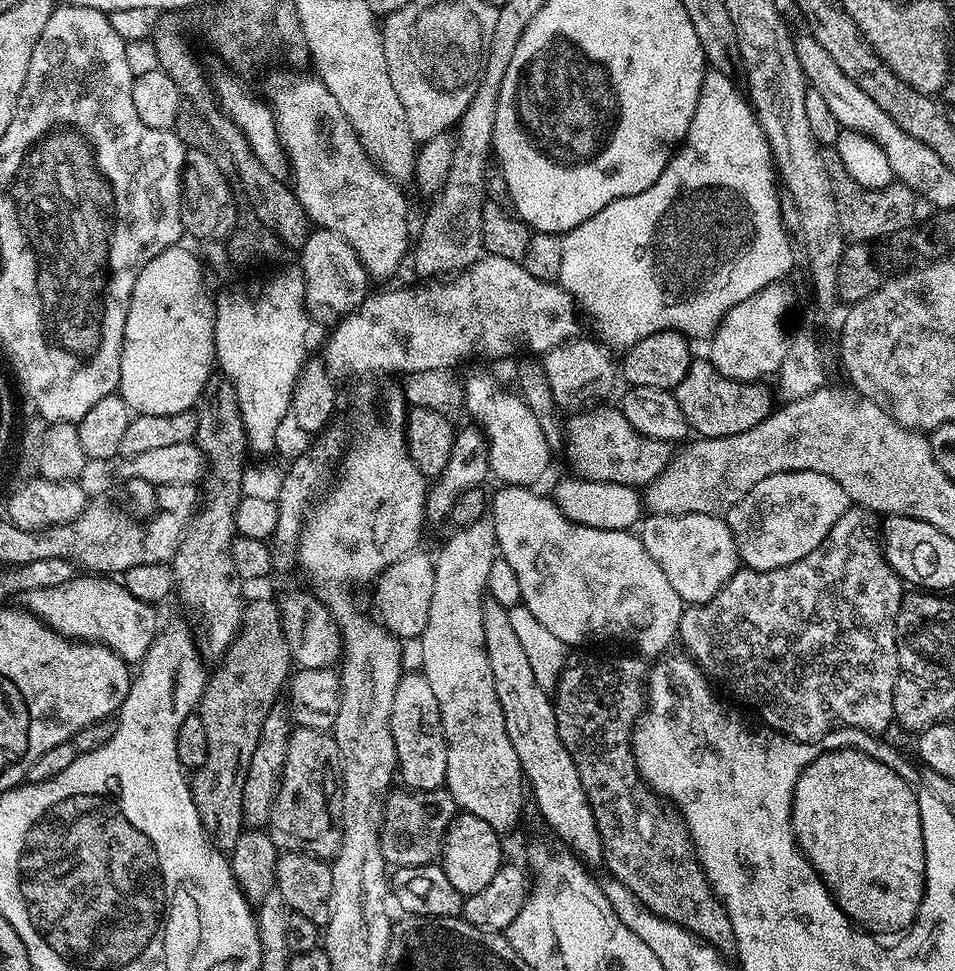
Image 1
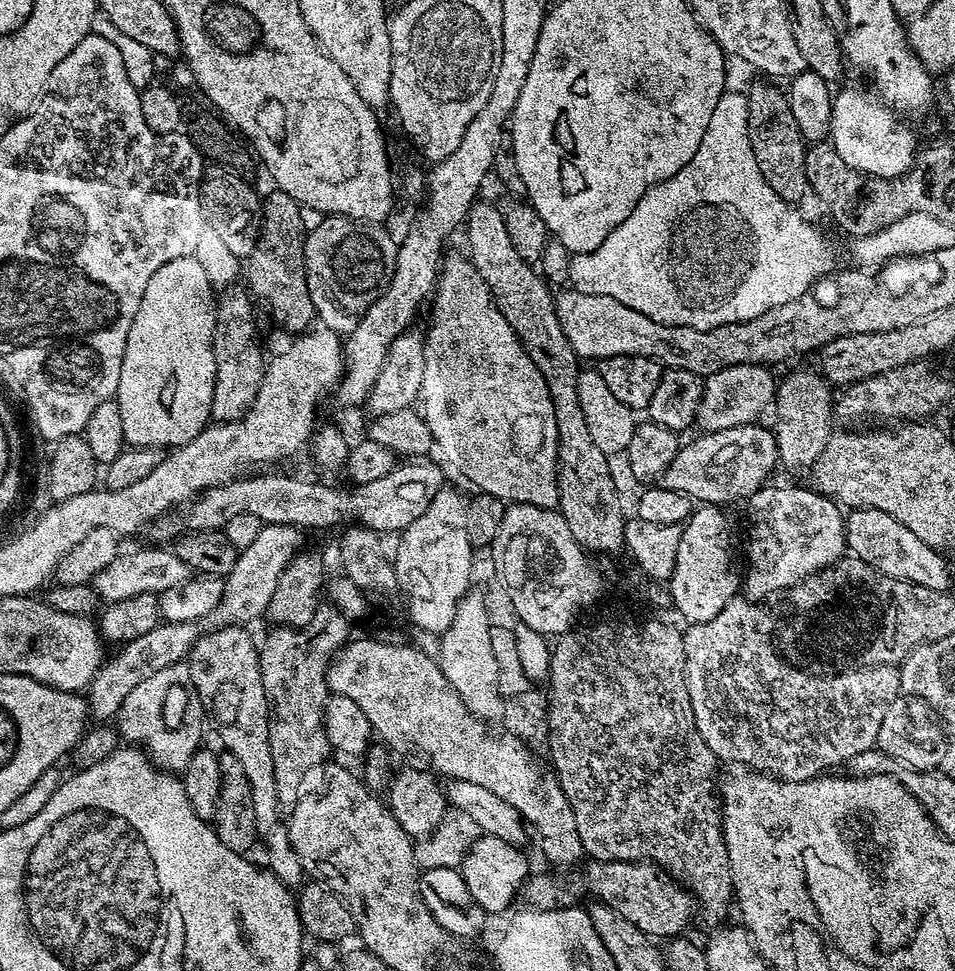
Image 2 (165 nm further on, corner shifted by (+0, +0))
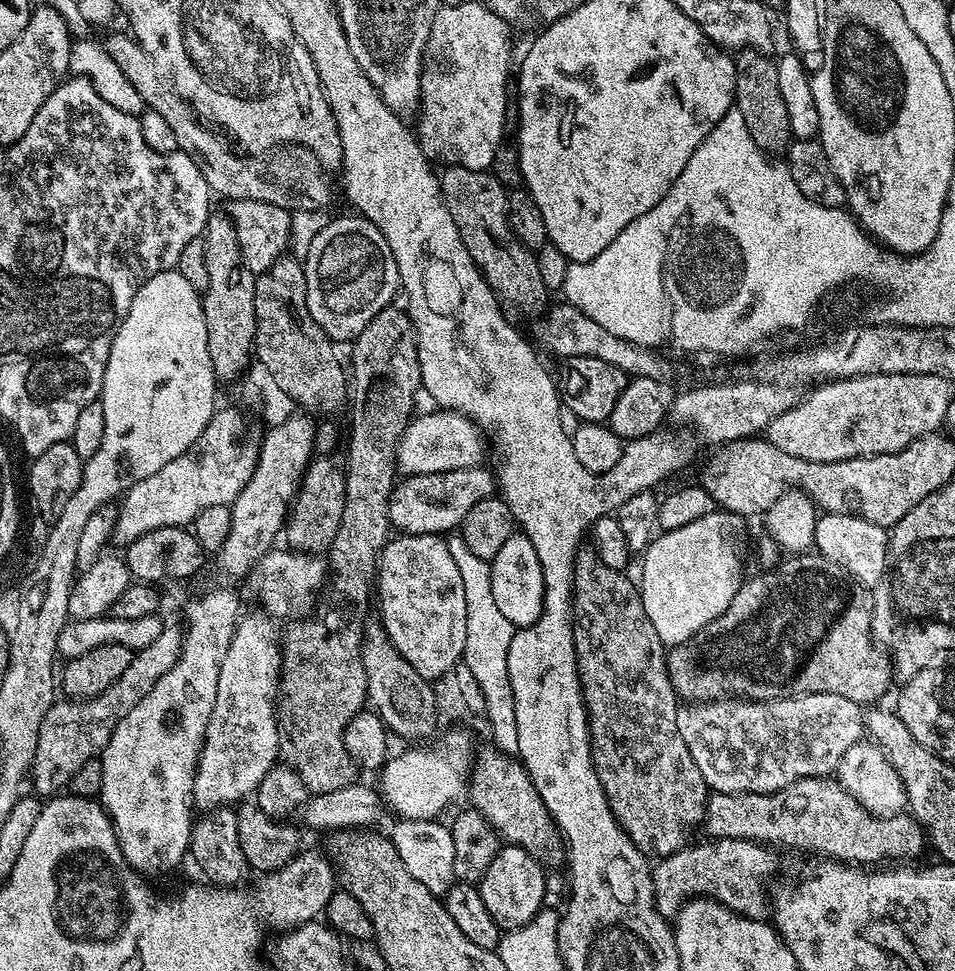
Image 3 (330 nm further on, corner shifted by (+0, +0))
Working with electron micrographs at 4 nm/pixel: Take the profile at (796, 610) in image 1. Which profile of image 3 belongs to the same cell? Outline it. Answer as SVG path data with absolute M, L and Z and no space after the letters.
M810 694L785 696L783 700L753 702L743 698L725 698L711 702L684 702L677 707L678 734L690 750L690 758L706 778L712 792L738 794L753 792L768 795L777 792L802 778L831 777L839 759L854 743L865 735L864 712L861 705L842 698L842 694Z

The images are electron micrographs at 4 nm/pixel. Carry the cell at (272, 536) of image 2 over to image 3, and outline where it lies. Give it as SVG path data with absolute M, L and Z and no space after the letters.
M165 626L150 646L133 655L130 666L126 666L126 670L122 670L118 679L104 691L87 698L57 699L50 710L46 710L46 718L42 718L42 726L38 730L38 746L30 769L30 784L32 780L36 787L35 795L48 798L59 793L84 763L99 757L114 734L114 726L126 718L126 714L130 714L130 710L134 710L134 706L138 706L154 686L158 686L158 678L178 662L183 649L183 631L179 627Z

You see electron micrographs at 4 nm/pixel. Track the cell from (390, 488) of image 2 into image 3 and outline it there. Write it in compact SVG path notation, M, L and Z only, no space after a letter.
M487 467L463 468L462 470L446 470L438 474L418 474L403 477L393 487L388 503L388 522L397 533L406 536L430 534L452 534L459 529L466 513L474 506L474 502L496 496L498 485L495 475L487 472Z

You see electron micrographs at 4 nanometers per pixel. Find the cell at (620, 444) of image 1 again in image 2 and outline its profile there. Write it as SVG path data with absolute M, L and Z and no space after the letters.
M753 422L751 424L743 424L742 426L734 426L730 430L718 430L717 432L706 432L700 435L697 435L697 440L692 440L683 445L680 451L676 453L676 457L668 463L668 469L664 471L662 477L663 487L674 490L678 494L686 494L693 500L693 502L699 502L704 506L729 506L735 500L740 500L740 502L747 501L748 497L753 496L759 488L765 487L768 474L772 470L772 460L774 464L774 457L776 456L776 433L771 427L768 428L759 428L761 425L759 423Z

